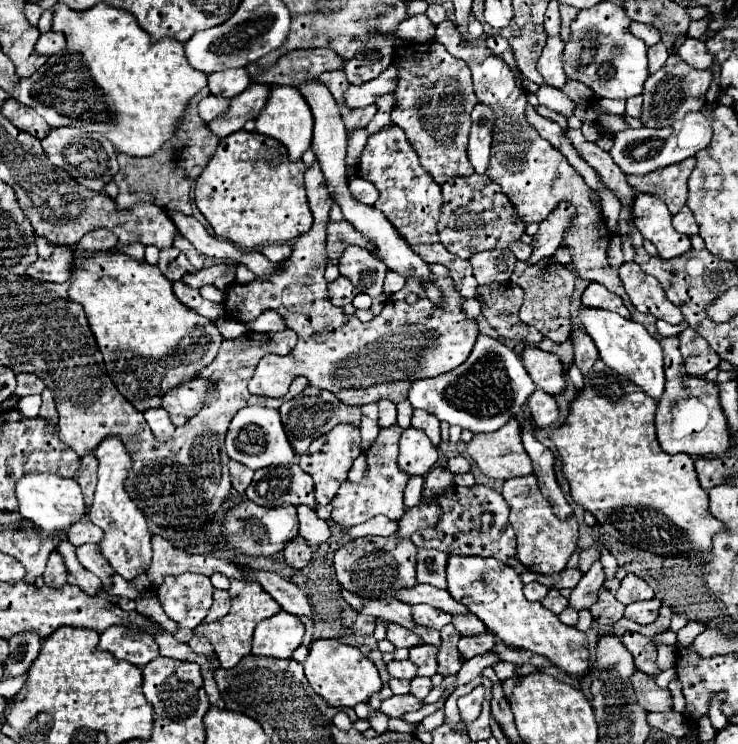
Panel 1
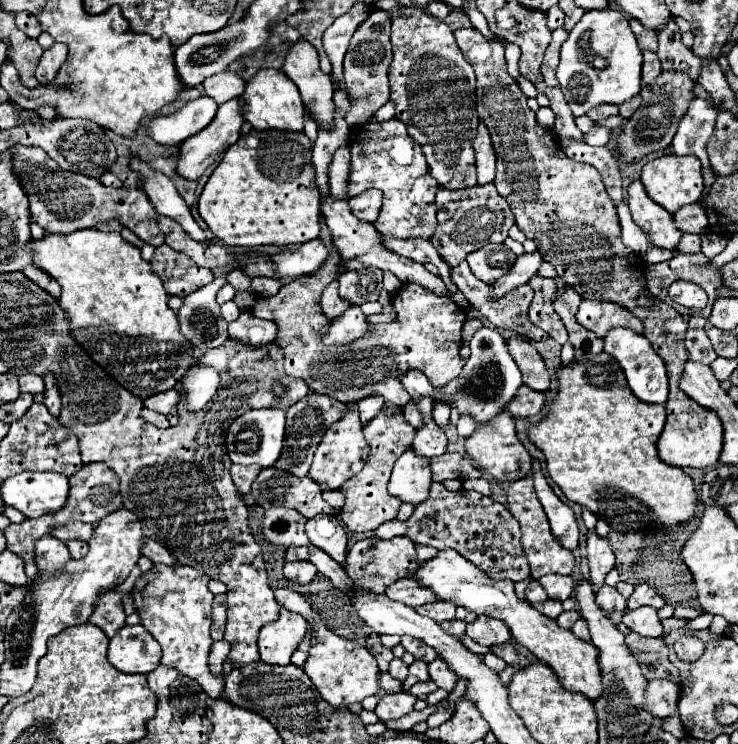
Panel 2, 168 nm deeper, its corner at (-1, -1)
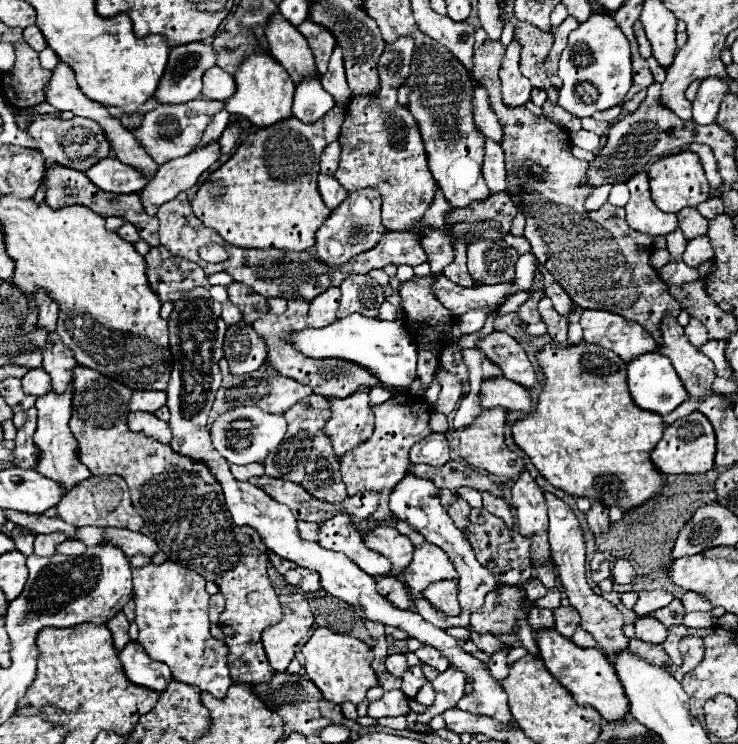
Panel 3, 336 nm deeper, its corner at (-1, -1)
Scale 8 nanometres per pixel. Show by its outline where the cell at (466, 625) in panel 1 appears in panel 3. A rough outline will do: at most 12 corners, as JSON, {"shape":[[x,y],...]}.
{"shape":[[408,476],[390,494],[394,518],[448,554],[462,610],[500,582],[478,564],[430,480]]}

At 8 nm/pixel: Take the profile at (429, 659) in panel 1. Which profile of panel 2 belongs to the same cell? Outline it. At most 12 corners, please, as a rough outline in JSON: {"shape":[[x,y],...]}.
{"shape":[[414,660],[410,674],[404,680],[404,688],[430,680],[428,664]]}

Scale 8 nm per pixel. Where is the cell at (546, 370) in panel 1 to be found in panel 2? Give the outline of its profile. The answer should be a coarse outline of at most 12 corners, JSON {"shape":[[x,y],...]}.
{"shape":[[510,338],[508,350],[524,372],[524,384],[546,392],[550,374],[526,338]]}

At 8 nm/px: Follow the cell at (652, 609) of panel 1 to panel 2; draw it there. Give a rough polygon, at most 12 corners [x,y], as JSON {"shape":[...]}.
{"shape":[[656,608],[628,610],[622,622],[642,636],[662,636]]}

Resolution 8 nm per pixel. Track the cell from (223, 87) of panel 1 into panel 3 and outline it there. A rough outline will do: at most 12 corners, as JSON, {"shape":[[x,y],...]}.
{"shape":[[214,66],[204,72],[202,94],[228,100],[236,92],[234,78]]}

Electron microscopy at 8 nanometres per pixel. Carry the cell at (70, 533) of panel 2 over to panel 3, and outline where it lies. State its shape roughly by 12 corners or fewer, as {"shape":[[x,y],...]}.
{"shape":[[16,510],[6,518],[34,534],[64,532],[74,536],[78,528],[60,518],[28,516]]}

